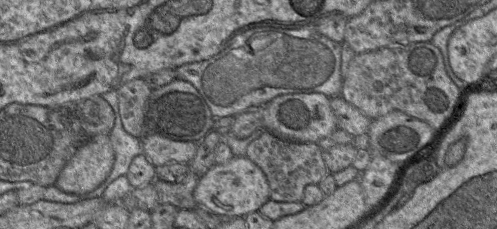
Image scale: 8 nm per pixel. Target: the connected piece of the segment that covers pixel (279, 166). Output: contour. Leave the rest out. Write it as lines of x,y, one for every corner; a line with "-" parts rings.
265,131
247,147
245,156
266,175
271,200
301,202
305,188
318,183
329,174
323,158
323,150
317,143
289,141
270,131

